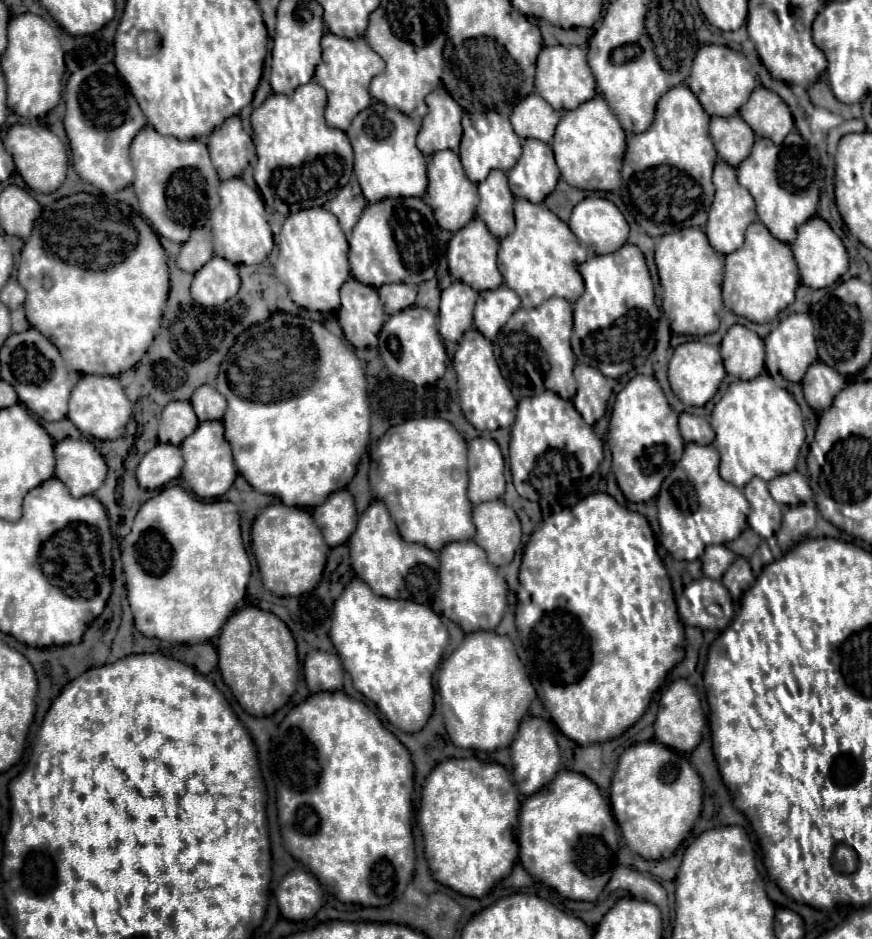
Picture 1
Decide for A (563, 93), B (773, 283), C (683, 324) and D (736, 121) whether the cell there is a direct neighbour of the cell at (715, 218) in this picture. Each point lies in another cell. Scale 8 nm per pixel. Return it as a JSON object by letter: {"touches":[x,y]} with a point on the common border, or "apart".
{"A":"apart","B":{"touches":[743,241]},"C":{"touches":[710,244]},"D":{"touches":[727,162]}}

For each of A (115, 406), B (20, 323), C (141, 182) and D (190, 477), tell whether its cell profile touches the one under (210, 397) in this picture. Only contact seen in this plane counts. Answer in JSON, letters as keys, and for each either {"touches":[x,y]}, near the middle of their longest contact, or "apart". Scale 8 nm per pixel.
{"A":"apart","B":"apart","C":"apart","D":{"touches":[210,420]}}

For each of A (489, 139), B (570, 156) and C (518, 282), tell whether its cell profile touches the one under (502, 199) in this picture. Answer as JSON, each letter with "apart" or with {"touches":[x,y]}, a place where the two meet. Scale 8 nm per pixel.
{"A":{"touches":[490,172]},"B":"apart","C":{"touches":[514,220]}}

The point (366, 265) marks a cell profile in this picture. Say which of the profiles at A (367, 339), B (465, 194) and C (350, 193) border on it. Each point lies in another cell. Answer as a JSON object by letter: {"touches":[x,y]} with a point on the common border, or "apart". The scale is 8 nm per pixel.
{"A":{"touches":[363,282]},"B":{"touches":[433,213]},"C":{"touches":[358,220]}}

